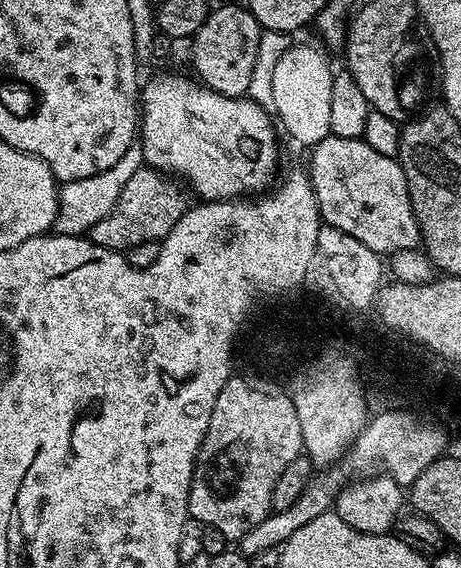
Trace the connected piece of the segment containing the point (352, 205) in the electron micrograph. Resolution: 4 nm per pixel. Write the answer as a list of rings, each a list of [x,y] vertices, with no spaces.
[[[329,136],[310,149],[312,190],[325,225],[354,236],[381,255],[391,255],[421,244],[420,228],[410,203],[406,175],[399,160],[374,151],[361,138]]]

